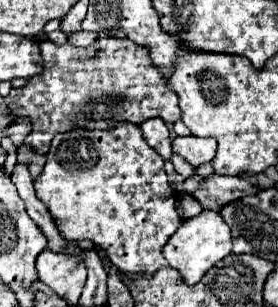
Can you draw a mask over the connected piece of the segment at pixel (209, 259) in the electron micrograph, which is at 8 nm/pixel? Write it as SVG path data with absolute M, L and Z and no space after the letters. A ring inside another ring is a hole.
M201 211L193 219L185 219L177 233L163 247L163 257L173 269L177 269L187 285L199 283L199 279L223 257L231 253L231 231L229 225L217 211Z

